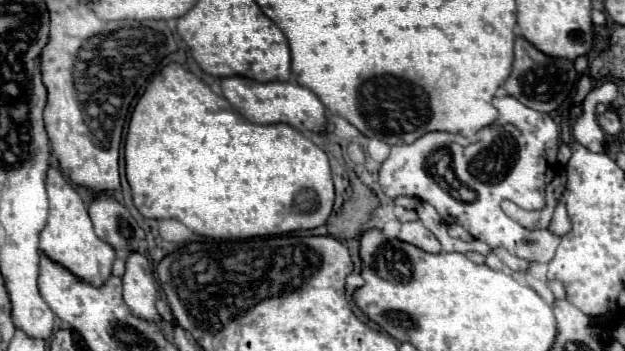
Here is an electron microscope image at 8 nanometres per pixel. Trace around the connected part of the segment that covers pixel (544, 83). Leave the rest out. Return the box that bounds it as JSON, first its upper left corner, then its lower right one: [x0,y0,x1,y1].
[503,38,577,112]

